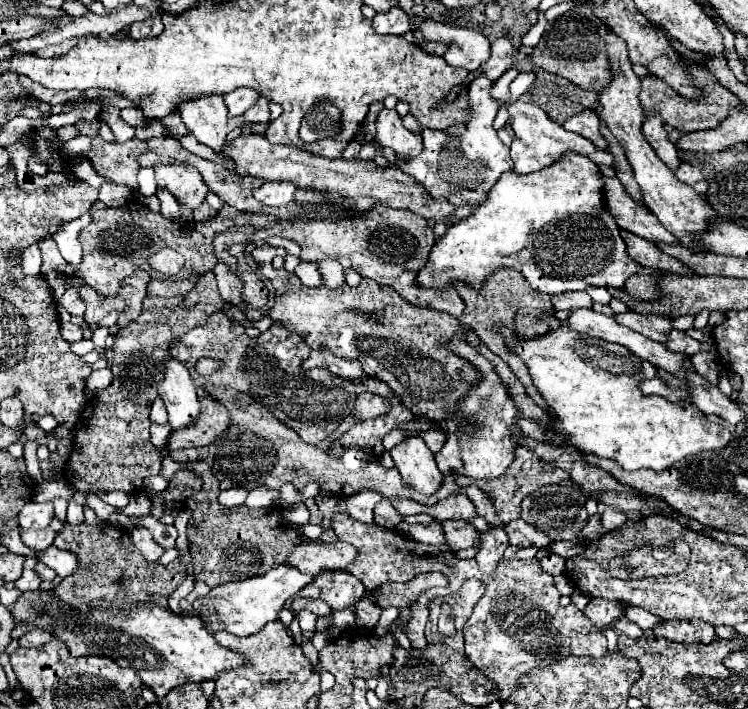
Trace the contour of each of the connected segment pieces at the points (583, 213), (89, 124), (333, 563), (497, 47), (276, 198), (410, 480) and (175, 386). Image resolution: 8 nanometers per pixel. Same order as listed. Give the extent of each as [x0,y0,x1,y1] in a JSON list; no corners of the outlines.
[[417,152,649,296],[77,120,147,190],[287,540,357,576],[463,38,513,86],[255,182,295,206],[391,434,441,494],[159,358,201,430]]

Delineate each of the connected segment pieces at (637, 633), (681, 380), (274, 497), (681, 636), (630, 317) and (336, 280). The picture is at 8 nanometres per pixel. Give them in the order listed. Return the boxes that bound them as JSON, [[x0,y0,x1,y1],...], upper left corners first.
[[613,617,644,639],[641,368,689,402],[245,486,279,508],[655,620,717,644],[615,312,673,342],[319,260,345,288]]

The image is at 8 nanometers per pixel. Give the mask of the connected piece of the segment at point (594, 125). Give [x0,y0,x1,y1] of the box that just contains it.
[563,110,607,150]

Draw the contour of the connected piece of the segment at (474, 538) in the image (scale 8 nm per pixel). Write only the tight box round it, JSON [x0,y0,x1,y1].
[443,522,481,552]

